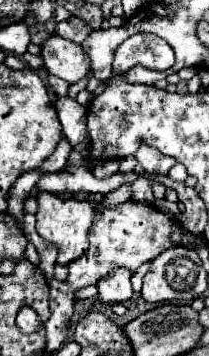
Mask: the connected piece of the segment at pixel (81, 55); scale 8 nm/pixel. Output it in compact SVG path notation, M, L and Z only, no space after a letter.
M50 34L42 42L40 56L44 60L44 68L50 74L70 84L76 84L82 76L90 72L90 60L86 52L82 52L82 46L74 44L72 40L60 38L58 34Z

